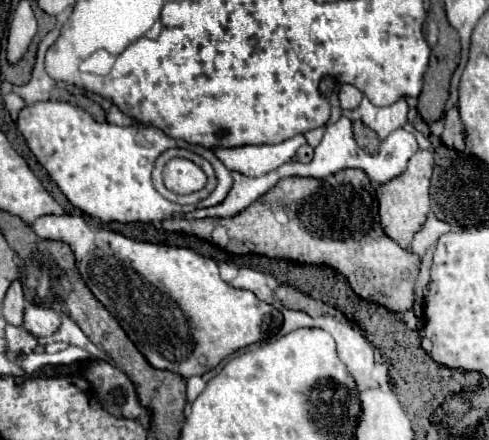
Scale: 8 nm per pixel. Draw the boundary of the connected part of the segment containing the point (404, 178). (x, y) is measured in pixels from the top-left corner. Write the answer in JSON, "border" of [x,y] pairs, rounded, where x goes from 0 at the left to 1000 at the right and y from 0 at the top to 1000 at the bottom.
{"border":[[[857,341],[840,355],[832,386],[804,405],[796,418],[783,418],[771,432],[771,459],[775,459],[775,495],[787,532],[808,545],[820,564],[836,564],[845,550],[845,536],[861,523],[861,514],[873,500],[877,486],[877,418],[885,395],[885,345]]]}

